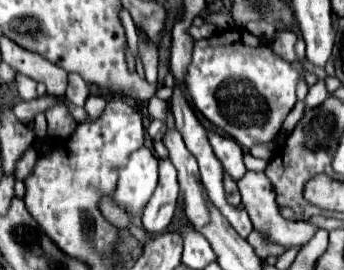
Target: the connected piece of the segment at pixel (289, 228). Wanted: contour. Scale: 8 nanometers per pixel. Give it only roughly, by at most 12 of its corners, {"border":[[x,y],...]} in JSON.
{"border":[[265,174],[237,180],[243,206],[265,242],[285,250],[317,228],[279,214]]}

